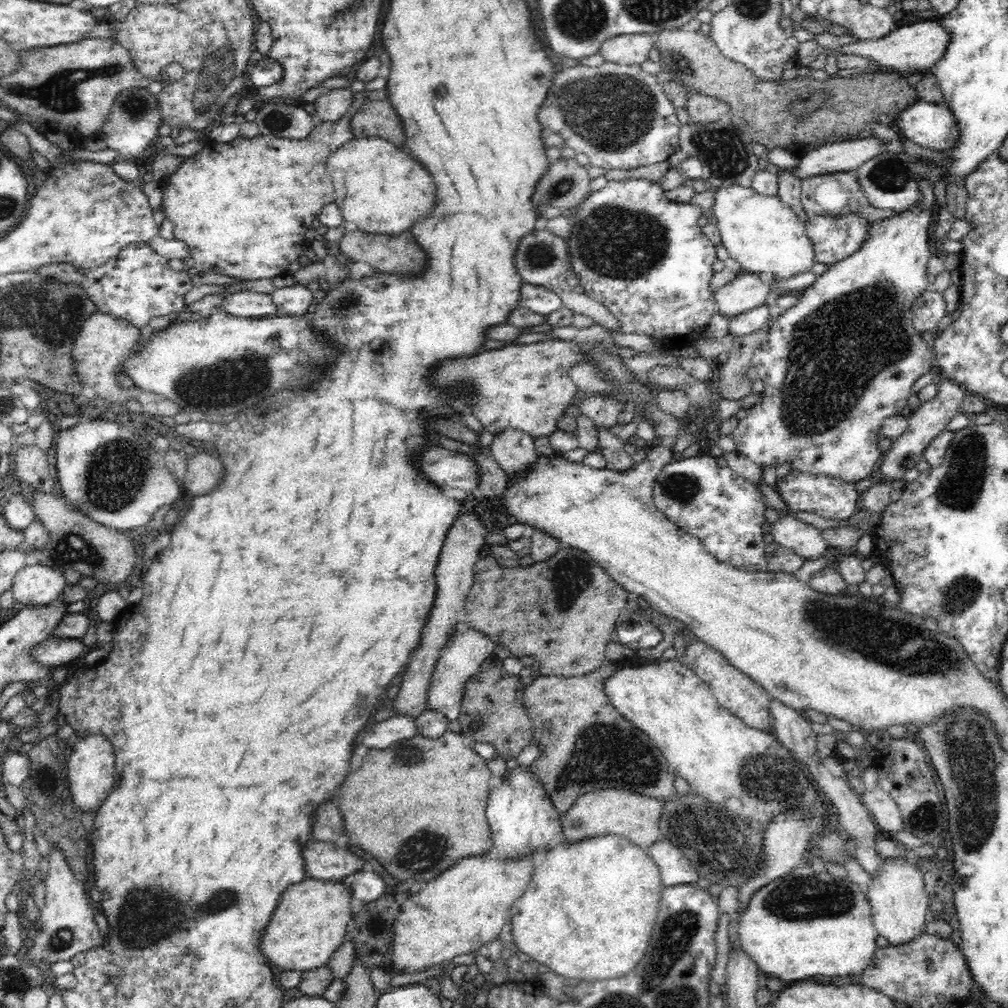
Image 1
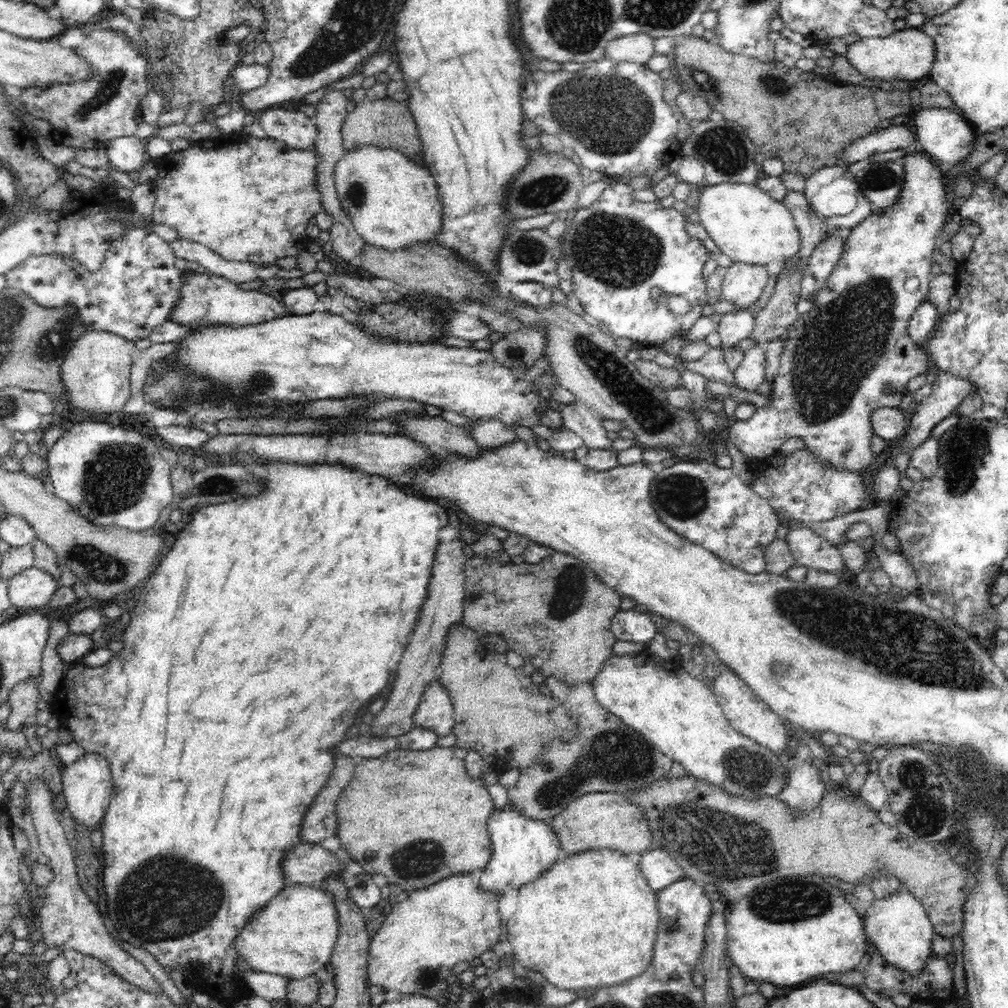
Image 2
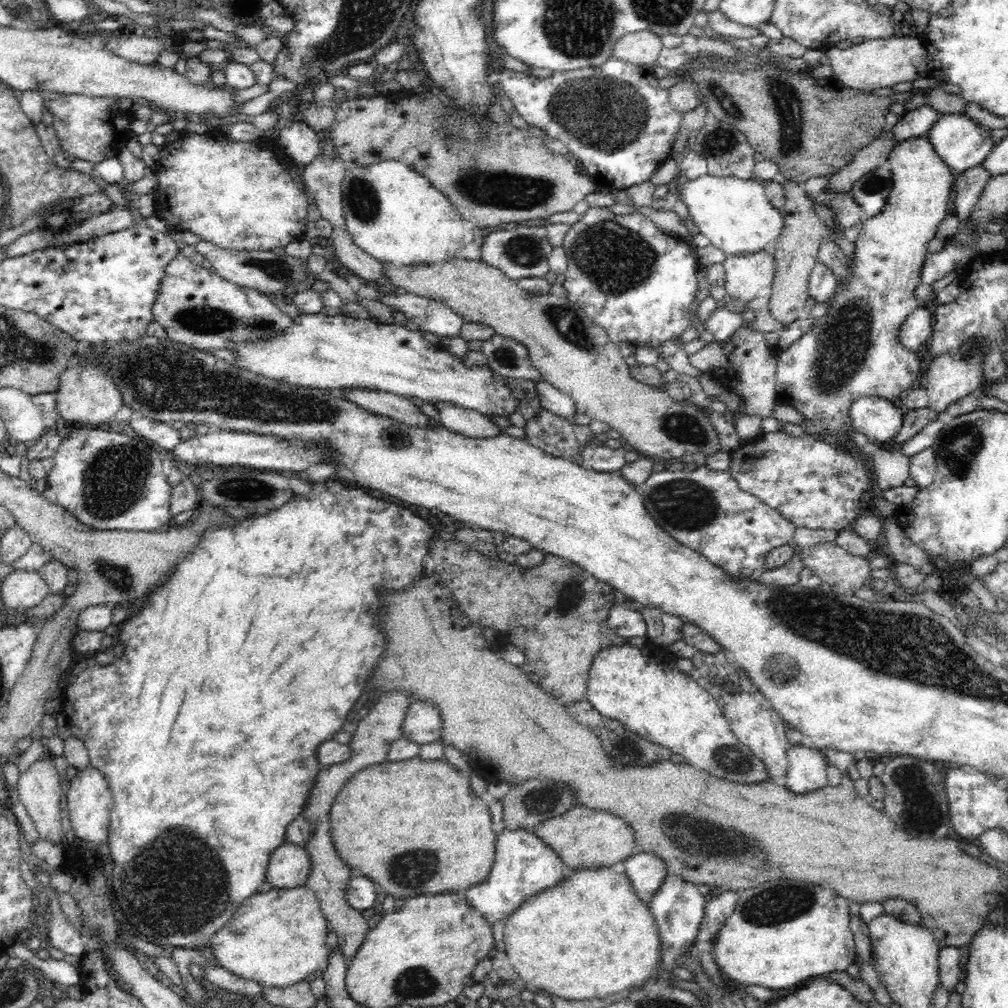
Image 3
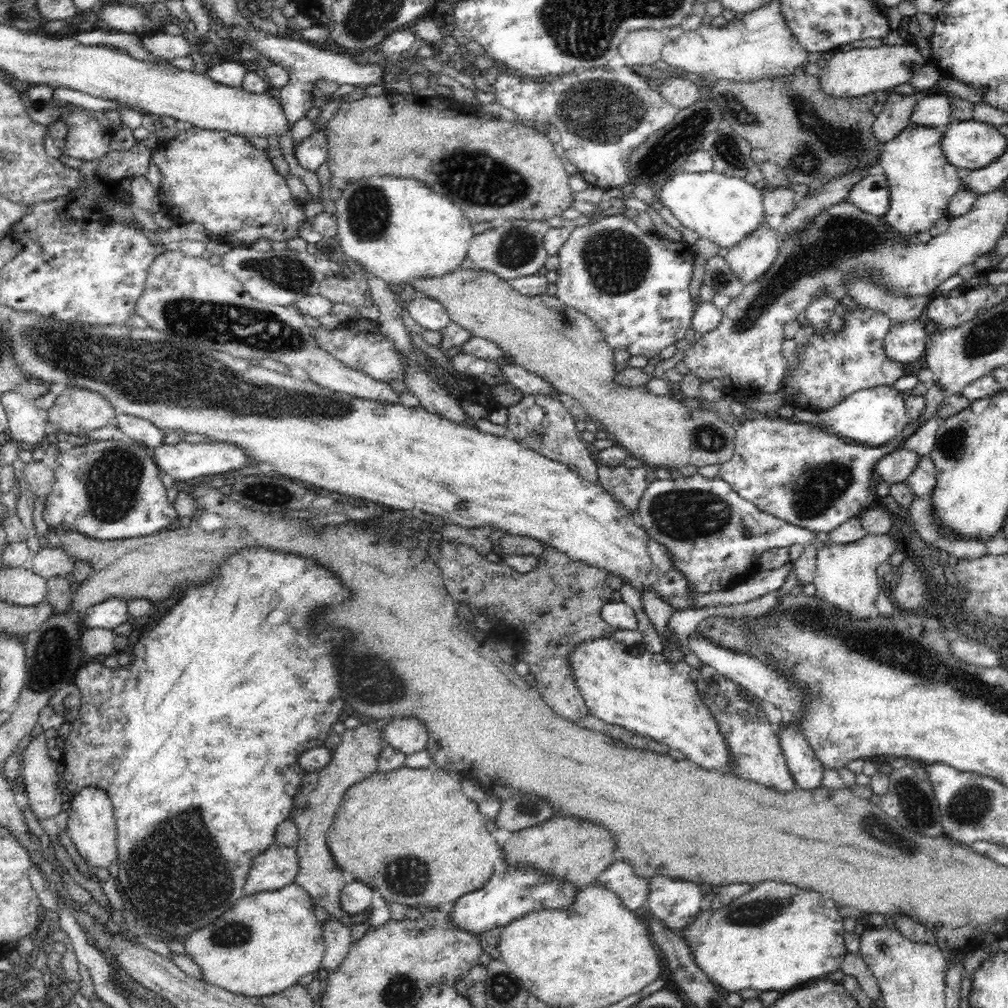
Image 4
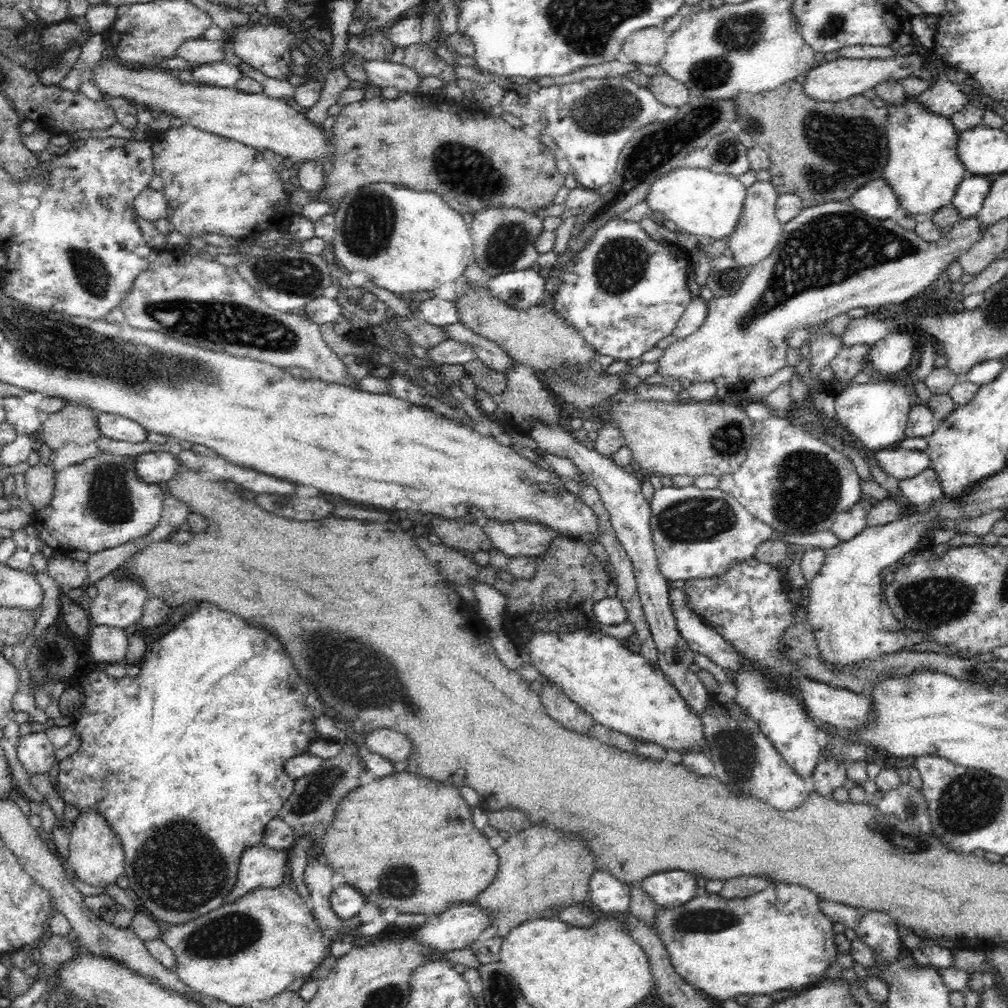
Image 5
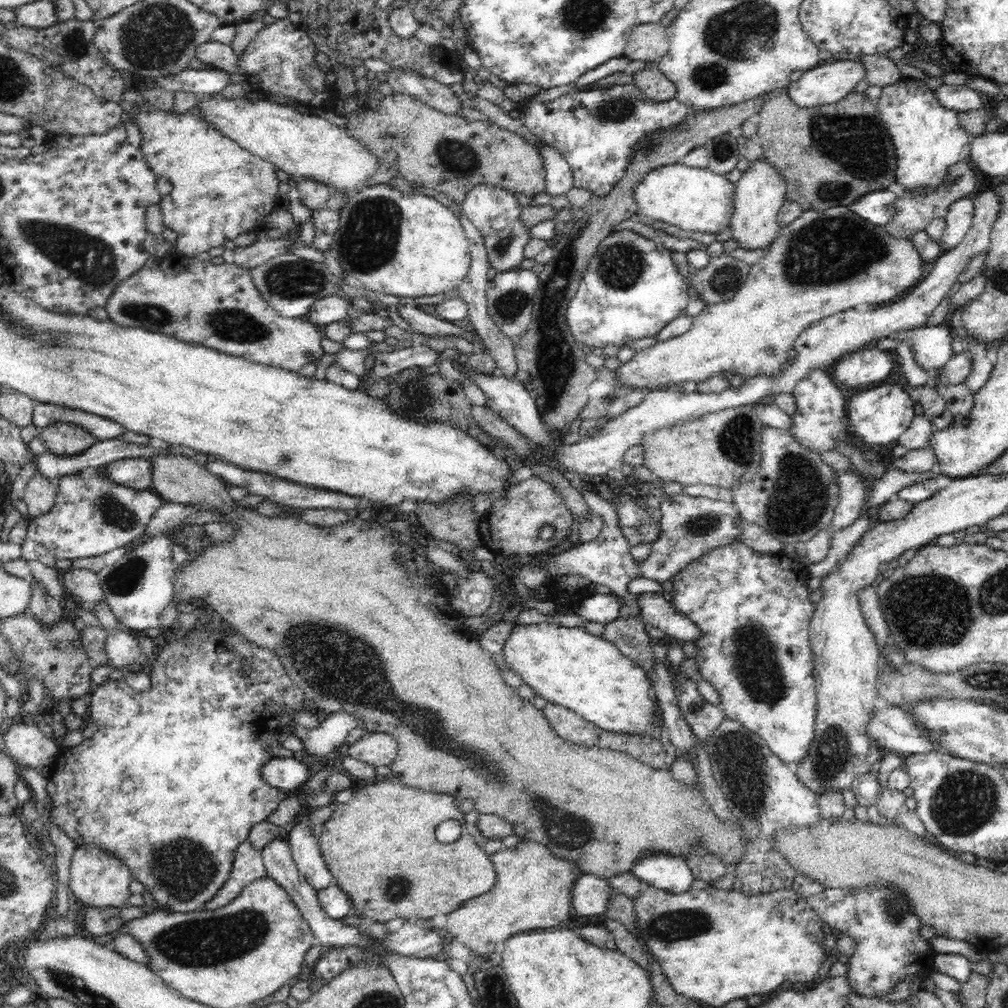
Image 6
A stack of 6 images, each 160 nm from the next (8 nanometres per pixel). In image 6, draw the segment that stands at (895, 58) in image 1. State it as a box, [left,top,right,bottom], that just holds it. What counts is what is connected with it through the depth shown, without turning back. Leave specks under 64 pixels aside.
[787,56,865,106]

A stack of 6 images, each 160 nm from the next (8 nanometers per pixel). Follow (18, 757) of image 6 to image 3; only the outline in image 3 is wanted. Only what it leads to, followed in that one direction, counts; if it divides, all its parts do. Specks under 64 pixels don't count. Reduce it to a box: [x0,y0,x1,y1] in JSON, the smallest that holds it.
[16,758,64,844]

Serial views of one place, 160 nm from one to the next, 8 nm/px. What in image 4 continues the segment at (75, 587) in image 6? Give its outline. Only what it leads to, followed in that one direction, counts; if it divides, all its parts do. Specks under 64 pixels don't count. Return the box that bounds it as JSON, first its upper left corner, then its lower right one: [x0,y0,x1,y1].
[26,546,75,583]

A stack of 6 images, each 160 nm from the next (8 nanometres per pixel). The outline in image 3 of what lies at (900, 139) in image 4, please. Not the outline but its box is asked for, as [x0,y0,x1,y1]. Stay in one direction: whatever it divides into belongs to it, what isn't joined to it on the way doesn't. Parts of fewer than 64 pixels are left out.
[777,135,955,442]

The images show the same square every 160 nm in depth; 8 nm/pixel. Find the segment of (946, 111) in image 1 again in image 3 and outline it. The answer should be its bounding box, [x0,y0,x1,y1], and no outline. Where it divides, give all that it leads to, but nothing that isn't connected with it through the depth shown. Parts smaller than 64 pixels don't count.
[926,114,995,174]

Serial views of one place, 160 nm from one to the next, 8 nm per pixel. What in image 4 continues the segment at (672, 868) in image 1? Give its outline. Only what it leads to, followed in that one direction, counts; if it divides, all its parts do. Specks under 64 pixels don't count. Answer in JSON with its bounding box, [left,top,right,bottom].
[600,859,650,910]

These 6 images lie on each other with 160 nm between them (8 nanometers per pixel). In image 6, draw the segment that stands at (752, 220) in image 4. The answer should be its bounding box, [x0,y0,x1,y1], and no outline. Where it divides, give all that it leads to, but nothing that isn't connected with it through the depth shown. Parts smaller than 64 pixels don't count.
[633,162,735,235]

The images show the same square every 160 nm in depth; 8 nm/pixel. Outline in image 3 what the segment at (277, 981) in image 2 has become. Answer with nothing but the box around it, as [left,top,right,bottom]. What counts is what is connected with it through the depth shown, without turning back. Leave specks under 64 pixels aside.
[202,965,264,996]

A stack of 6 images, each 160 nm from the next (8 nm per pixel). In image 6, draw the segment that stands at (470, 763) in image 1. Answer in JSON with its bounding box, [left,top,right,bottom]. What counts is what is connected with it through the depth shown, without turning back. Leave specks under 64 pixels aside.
[318,777,497,923]

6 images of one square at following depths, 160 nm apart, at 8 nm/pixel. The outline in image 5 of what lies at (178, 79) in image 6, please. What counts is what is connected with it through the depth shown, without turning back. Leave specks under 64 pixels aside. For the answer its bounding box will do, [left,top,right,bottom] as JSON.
[192,62,243,88]

